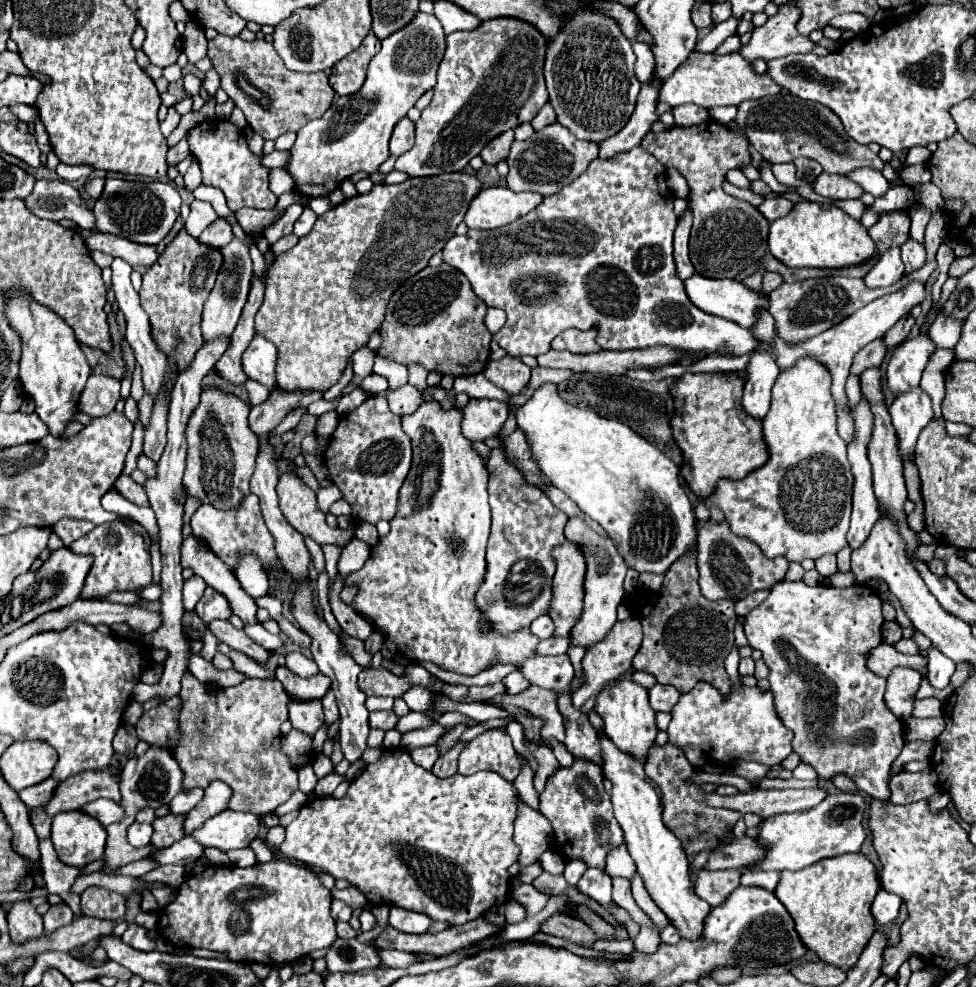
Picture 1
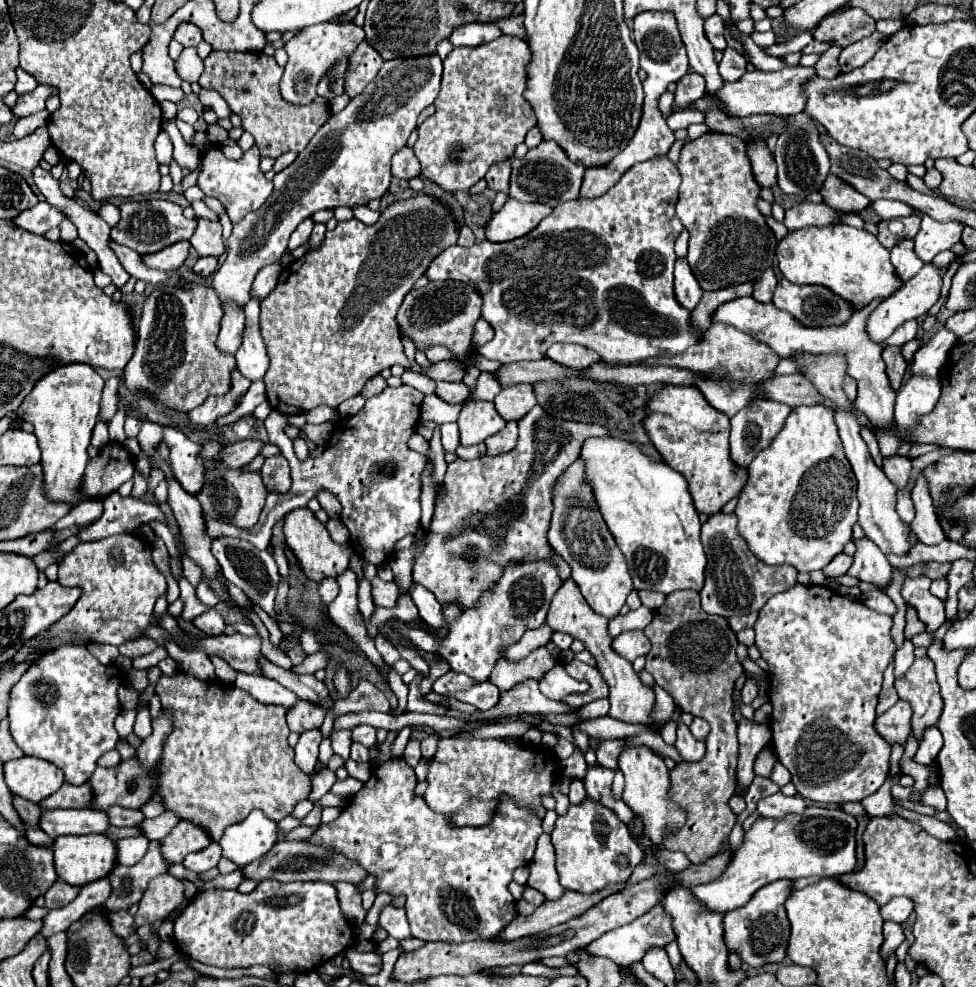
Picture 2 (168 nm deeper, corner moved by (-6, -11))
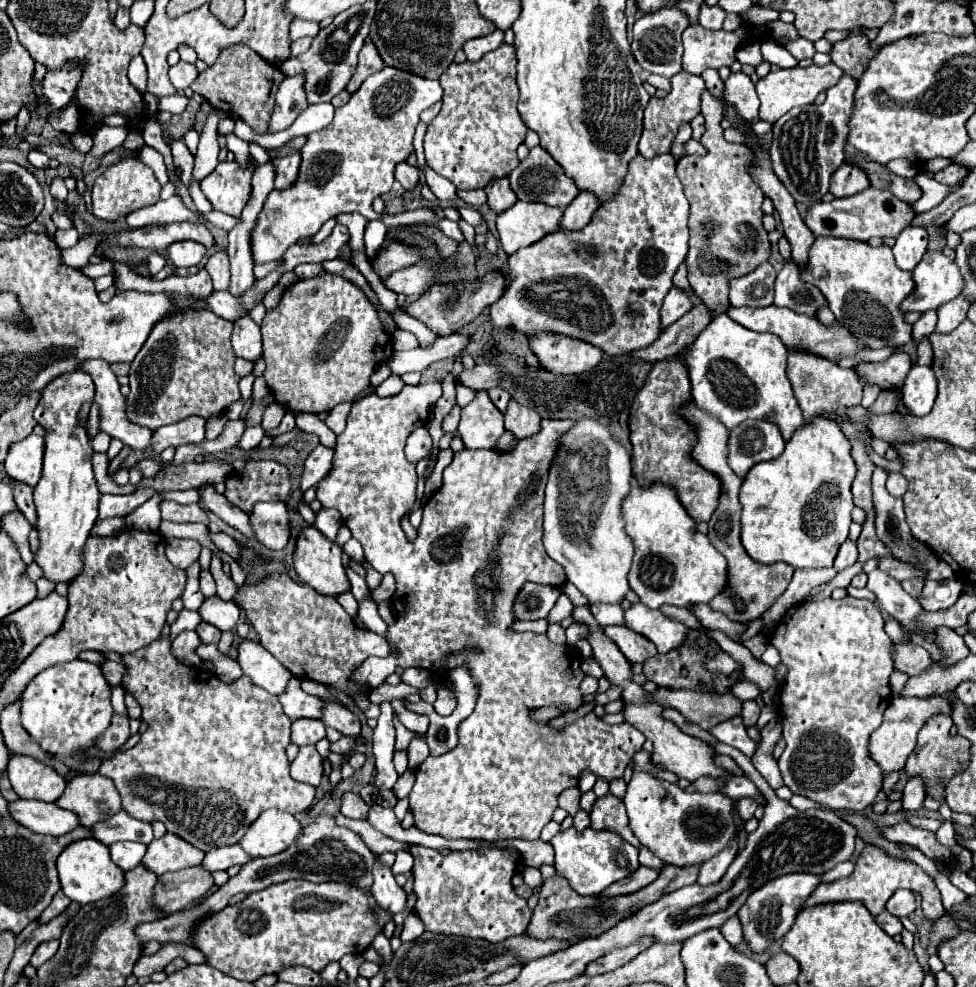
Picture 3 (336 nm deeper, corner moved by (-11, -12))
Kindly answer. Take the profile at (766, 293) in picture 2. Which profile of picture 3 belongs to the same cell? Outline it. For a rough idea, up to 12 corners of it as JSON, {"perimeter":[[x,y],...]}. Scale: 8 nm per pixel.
{"perimeter":[[768,262],[732,280],[730,306],[770,306],[776,270]]}

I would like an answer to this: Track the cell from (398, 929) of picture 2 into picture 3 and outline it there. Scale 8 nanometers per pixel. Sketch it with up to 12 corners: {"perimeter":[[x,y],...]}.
{"perimeter":[[376,858],[372,896],[378,908],[406,910],[406,894]]}

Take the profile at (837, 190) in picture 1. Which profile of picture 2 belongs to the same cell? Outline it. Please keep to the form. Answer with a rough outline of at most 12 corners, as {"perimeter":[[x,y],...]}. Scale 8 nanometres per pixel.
{"perimeter":[[829,175],[821,195],[829,207],[845,213],[869,203],[849,183]]}

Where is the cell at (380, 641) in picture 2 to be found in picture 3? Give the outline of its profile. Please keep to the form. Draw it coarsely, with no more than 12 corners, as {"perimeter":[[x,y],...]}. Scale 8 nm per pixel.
{"perimeter":[[272,574],[240,586],[260,644],[300,678],[350,682],[384,636],[336,598]]}

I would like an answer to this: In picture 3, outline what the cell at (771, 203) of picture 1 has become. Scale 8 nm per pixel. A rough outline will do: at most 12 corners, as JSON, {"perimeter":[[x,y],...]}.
{"perimeter":[[866,188],[816,202],[814,236],[896,238],[914,218],[890,192]]}

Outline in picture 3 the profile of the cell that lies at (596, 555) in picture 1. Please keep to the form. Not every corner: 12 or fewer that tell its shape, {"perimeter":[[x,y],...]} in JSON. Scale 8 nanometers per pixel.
{"perimeter":[[580,418],[552,460],[544,548],[588,604],[622,604],[632,462]]}

